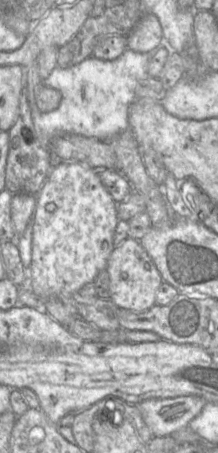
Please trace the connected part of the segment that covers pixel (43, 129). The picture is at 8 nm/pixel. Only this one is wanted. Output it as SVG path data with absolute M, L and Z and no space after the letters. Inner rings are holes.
M162 37L158 47L147 53L126 49L120 57L112 61L91 56L70 68L62 69L56 66L42 84L61 93L59 107L52 112L42 113L36 103L29 103L31 117L41 143L49 146L51 140L62 133L108 141L129 129L128 113L131 104L137 99L136 86L139 81L149 76L149 61L160 48L167 49L169 53L176 53L169 41Z

